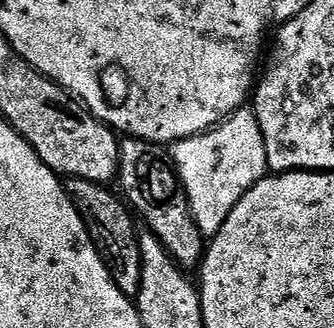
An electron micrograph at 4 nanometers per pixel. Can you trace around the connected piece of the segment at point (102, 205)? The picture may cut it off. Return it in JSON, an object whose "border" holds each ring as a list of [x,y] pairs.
{"border":[[[72,179],[66,185],[66,190],[67,196],[79,211],[79,217],[85,222],[89,238],[99,251],[99,257],[105,262],[117,290],[121,290],[121,294],[126,296],[138,297],[143,263],[139,249],[139,232],[135,228],[137,220],[132,209],[118,195],[115,197],[110,192],[110,187],[94,184],[92,180]]]}

